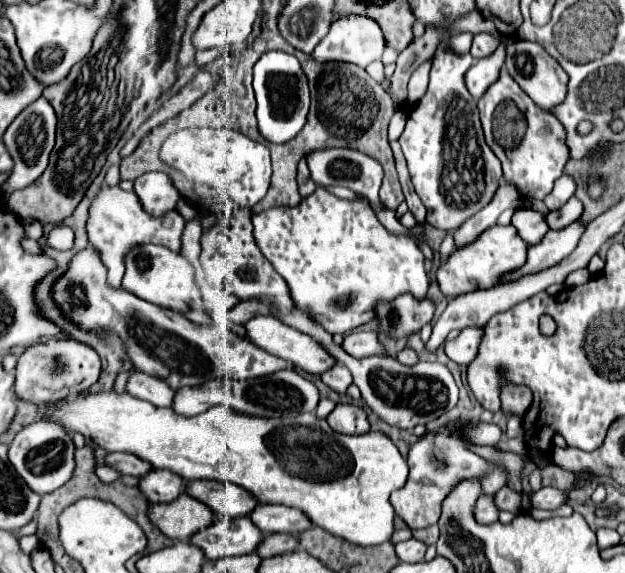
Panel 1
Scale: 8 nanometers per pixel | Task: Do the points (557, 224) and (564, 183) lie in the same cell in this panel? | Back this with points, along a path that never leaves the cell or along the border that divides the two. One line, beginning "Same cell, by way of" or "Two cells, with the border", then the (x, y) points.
Two cells, with the border (550, 211), (561, 209), (568, 202), (568, 200), (572, 196), (574, 196)

